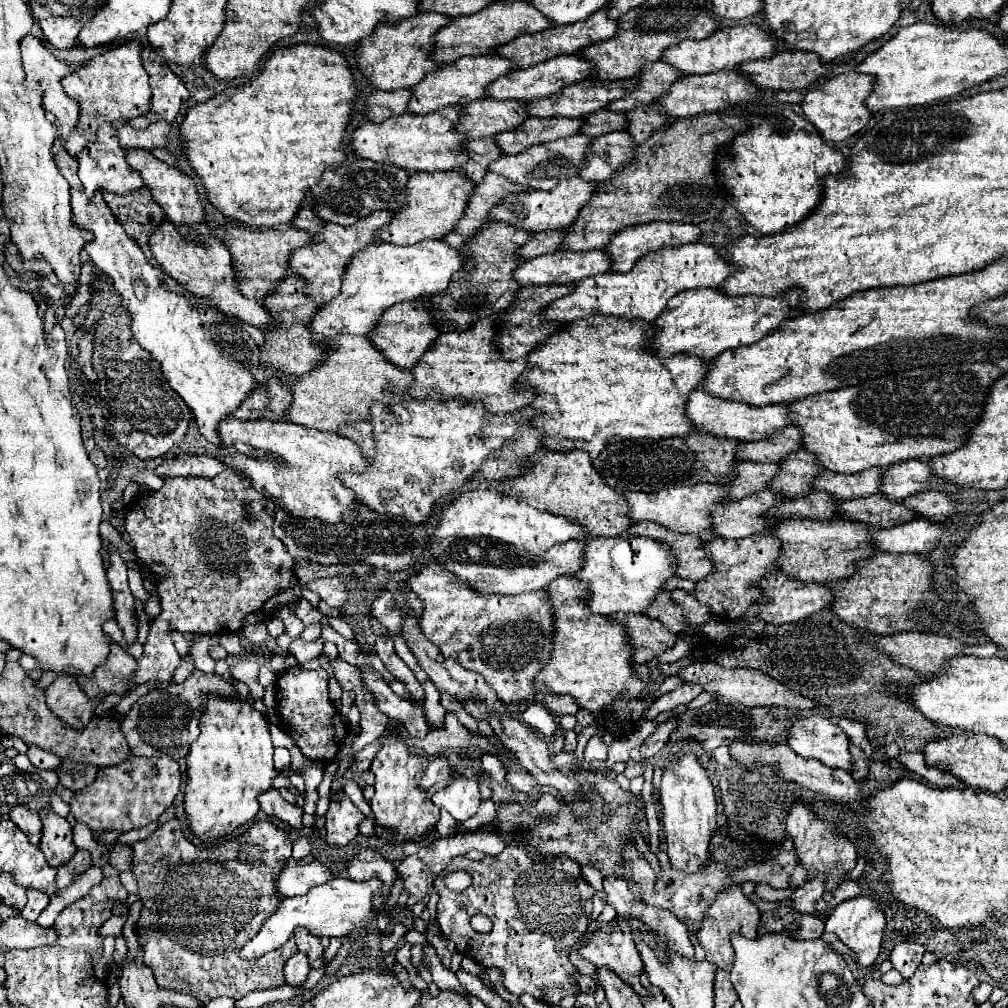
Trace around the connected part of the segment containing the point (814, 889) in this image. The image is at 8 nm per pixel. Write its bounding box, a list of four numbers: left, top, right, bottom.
[790,879,824,913]

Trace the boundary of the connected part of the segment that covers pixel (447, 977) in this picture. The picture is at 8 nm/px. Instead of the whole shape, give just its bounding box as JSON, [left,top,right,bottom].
[424,947,468,995]

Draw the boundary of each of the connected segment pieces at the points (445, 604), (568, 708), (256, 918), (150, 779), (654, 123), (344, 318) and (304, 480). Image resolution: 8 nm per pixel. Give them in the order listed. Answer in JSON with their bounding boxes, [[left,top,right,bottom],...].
[[406,563,552,713],[534,695,578,715],[134,819,296,1007],[70,757,180,837],[626,105,666,143],[308,241,464,337],[216,419,368,523]]

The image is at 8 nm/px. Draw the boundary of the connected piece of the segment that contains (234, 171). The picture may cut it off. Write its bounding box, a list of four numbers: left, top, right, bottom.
[180,45,356,227]

